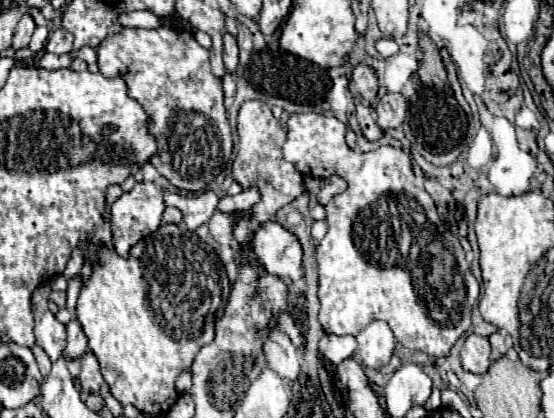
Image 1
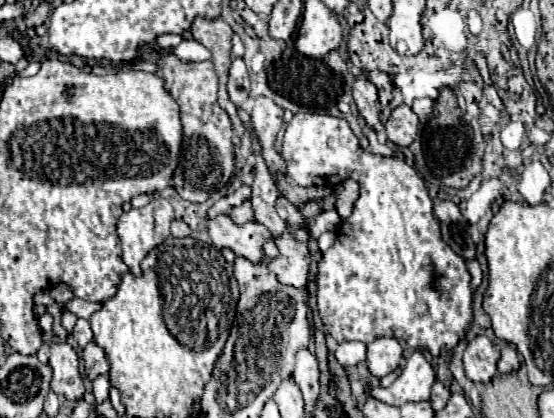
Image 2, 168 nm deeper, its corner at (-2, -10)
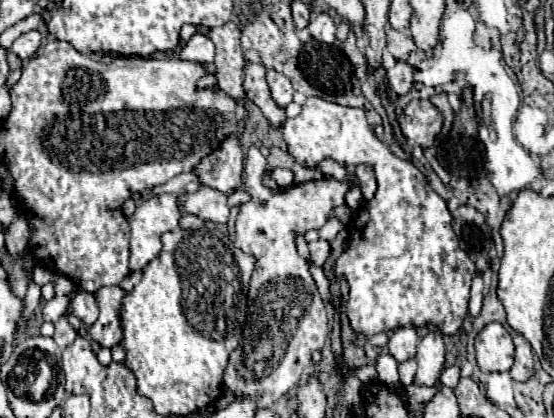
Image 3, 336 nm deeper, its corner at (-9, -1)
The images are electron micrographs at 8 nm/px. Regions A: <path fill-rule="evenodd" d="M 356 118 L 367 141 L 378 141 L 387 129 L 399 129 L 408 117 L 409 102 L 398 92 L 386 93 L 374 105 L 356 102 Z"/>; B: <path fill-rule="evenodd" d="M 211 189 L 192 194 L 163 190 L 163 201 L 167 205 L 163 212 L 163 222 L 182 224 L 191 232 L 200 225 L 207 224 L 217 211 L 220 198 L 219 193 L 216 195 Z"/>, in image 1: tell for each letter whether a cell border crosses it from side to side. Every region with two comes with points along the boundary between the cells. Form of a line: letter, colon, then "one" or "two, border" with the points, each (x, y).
A: two, border (374, 105), (376, 123), (384, 131)
B: two, border (167, 206), (175, 206), (180, 211), (182, 223)

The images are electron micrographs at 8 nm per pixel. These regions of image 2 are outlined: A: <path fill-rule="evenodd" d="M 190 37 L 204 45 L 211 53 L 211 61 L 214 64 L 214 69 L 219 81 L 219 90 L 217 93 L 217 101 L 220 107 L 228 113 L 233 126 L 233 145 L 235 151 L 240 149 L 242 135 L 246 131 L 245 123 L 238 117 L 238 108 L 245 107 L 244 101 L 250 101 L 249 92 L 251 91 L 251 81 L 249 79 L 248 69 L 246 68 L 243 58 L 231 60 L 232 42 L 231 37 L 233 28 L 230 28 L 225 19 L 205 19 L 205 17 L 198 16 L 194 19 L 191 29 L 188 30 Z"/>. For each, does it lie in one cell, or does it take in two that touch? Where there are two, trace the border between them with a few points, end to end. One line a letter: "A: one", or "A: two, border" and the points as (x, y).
A: two, border (231, 60), (226, 90), (229, 99), (237, 108)

